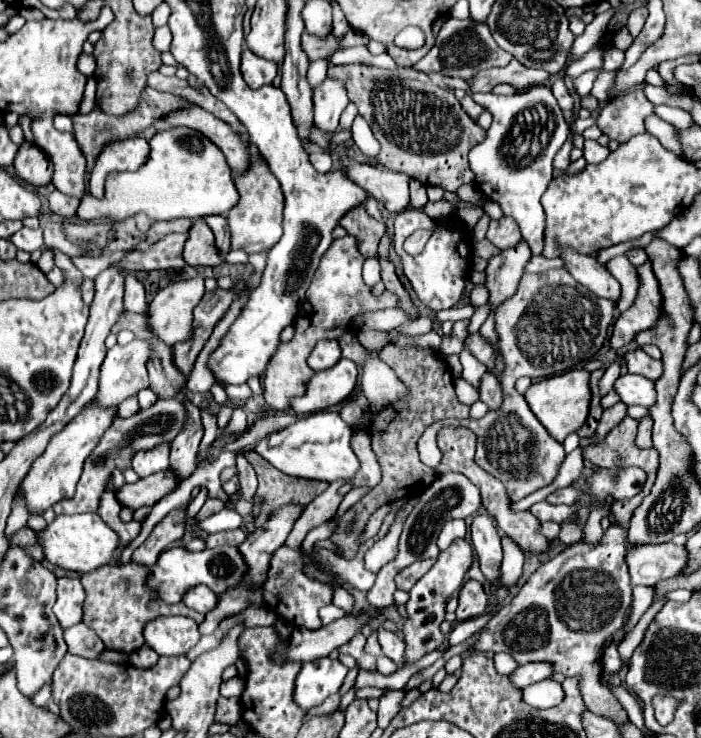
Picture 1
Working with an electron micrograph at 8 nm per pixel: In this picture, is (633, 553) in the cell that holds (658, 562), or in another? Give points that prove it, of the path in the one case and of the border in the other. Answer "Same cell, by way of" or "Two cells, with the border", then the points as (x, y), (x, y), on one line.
Same cell, by way of (646, 555)

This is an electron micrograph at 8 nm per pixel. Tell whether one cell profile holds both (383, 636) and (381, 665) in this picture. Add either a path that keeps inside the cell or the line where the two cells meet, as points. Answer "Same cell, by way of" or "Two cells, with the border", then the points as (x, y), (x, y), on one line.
Two cells, with the border (383, 654), (400, 666)

